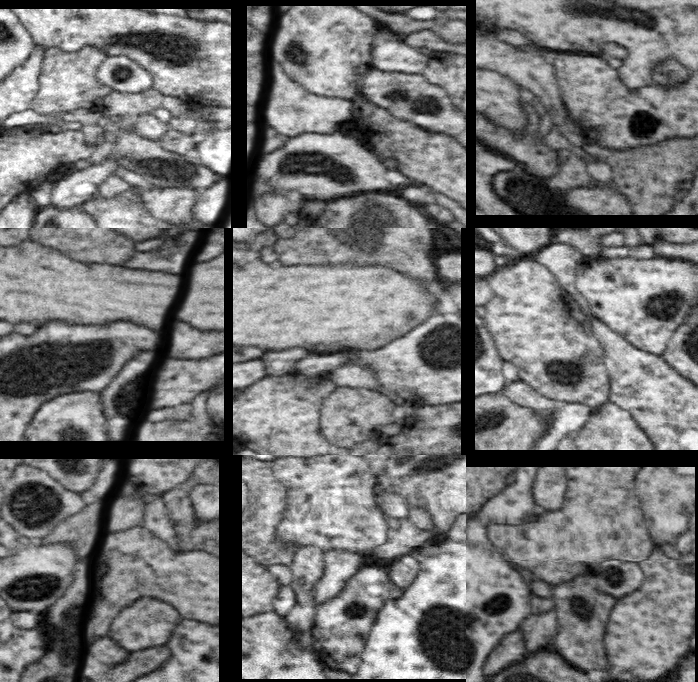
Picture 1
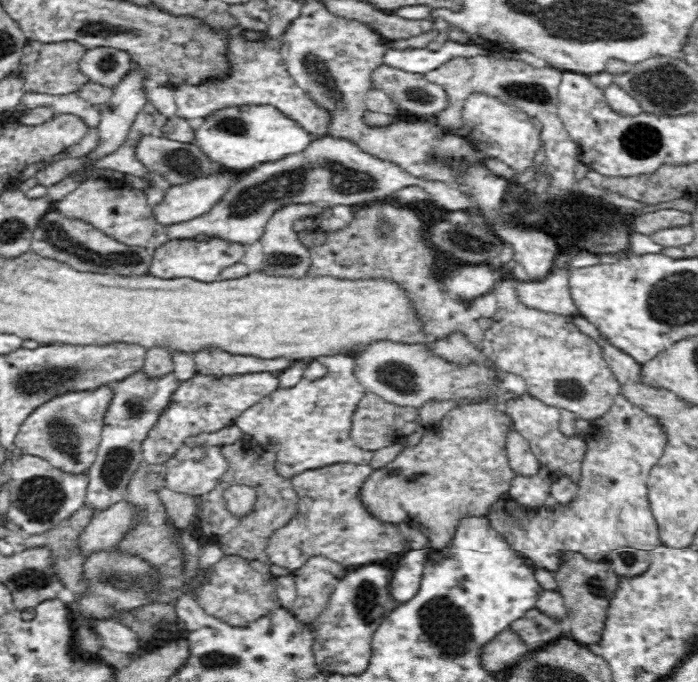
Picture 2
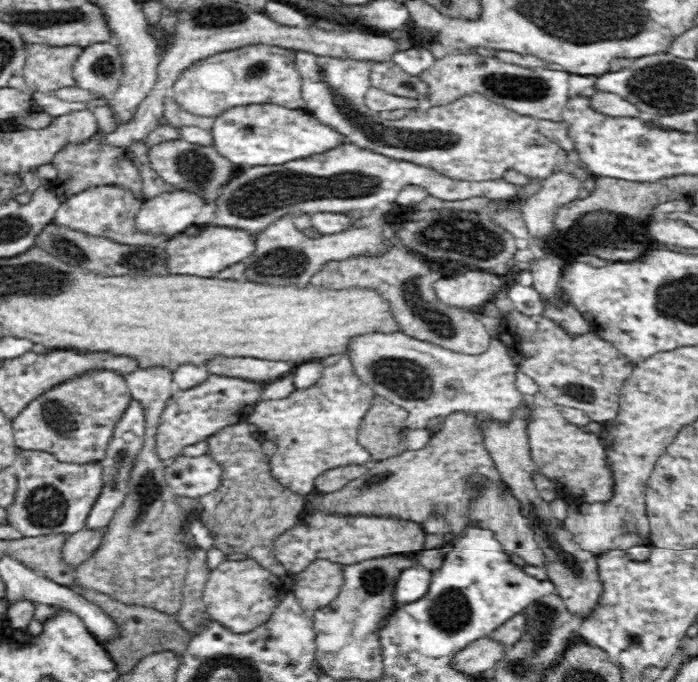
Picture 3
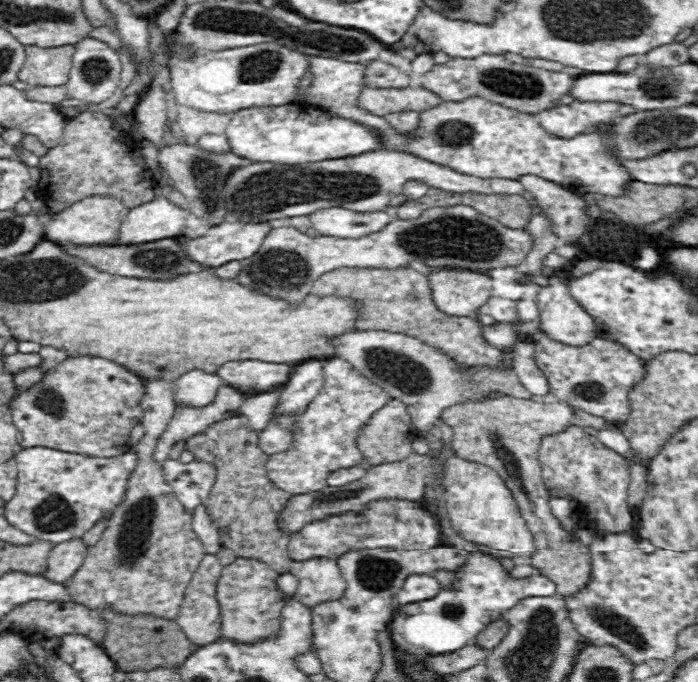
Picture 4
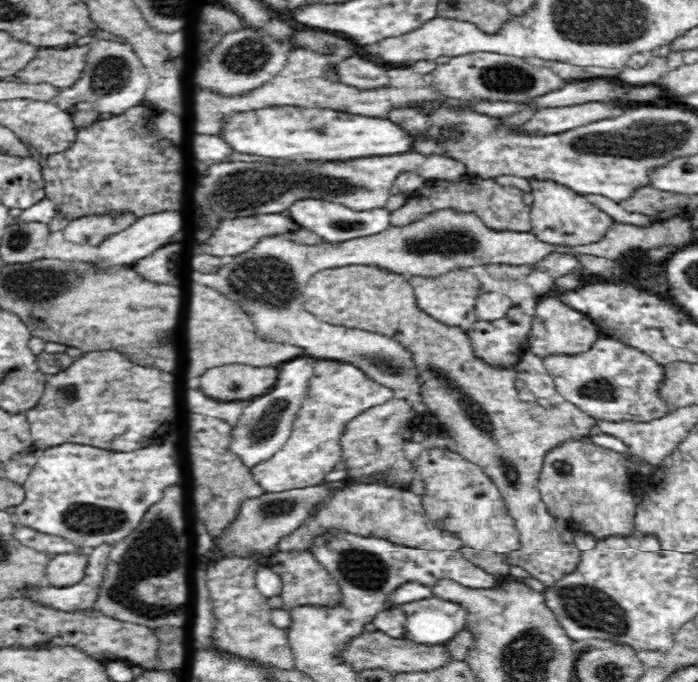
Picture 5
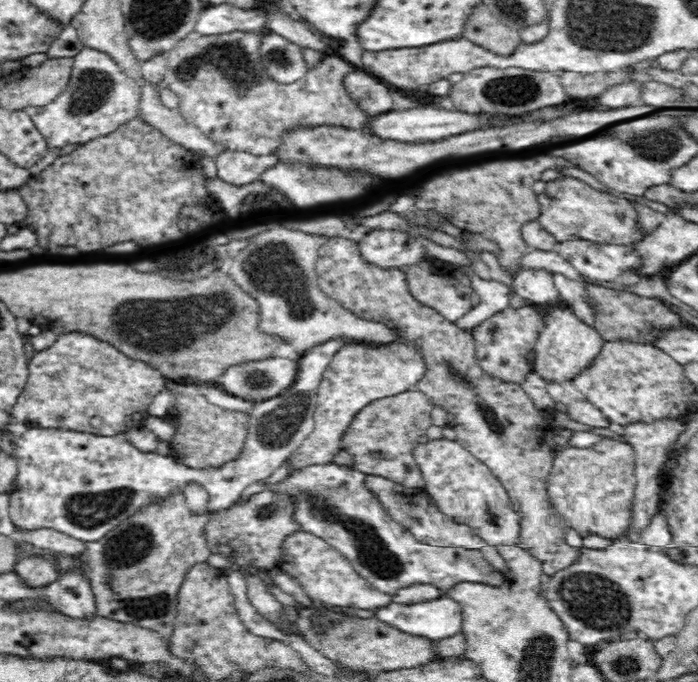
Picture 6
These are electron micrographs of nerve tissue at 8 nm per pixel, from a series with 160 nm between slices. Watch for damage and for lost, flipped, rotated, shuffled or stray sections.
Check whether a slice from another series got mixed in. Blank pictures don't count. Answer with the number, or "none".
none

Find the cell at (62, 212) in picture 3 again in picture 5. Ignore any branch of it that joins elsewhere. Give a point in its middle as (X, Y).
(91, 230)

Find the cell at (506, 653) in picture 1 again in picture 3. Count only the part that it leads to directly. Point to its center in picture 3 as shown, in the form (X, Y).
(481, 658)

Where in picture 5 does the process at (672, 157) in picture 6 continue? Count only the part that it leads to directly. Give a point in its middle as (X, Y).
(613, 158)

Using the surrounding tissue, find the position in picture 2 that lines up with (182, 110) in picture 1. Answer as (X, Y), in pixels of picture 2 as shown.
(167, 97)

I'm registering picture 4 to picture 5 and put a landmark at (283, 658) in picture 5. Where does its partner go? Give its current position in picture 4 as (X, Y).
(300, 658)

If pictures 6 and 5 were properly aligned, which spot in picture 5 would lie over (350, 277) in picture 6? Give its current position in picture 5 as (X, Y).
(342, 299)

